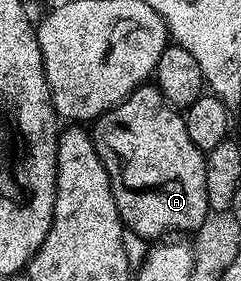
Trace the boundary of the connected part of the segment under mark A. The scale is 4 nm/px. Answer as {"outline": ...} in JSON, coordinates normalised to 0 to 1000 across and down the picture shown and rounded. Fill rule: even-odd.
{"outline":[[[598,295],[564,310],[498,374],[469,377],[448,402],[394,420],[373,480],[402,552],[452,623],[494,776],[535,804],[539,826],[548,815],[577,843],[676,851],[697,836],[776,836],[759,829],[788,833],[842,804],[846,779],[867,769],[851,694],[859,562],[809,520],[801,495],[784,495],[759,402],[676,349],[656,302]]]}

